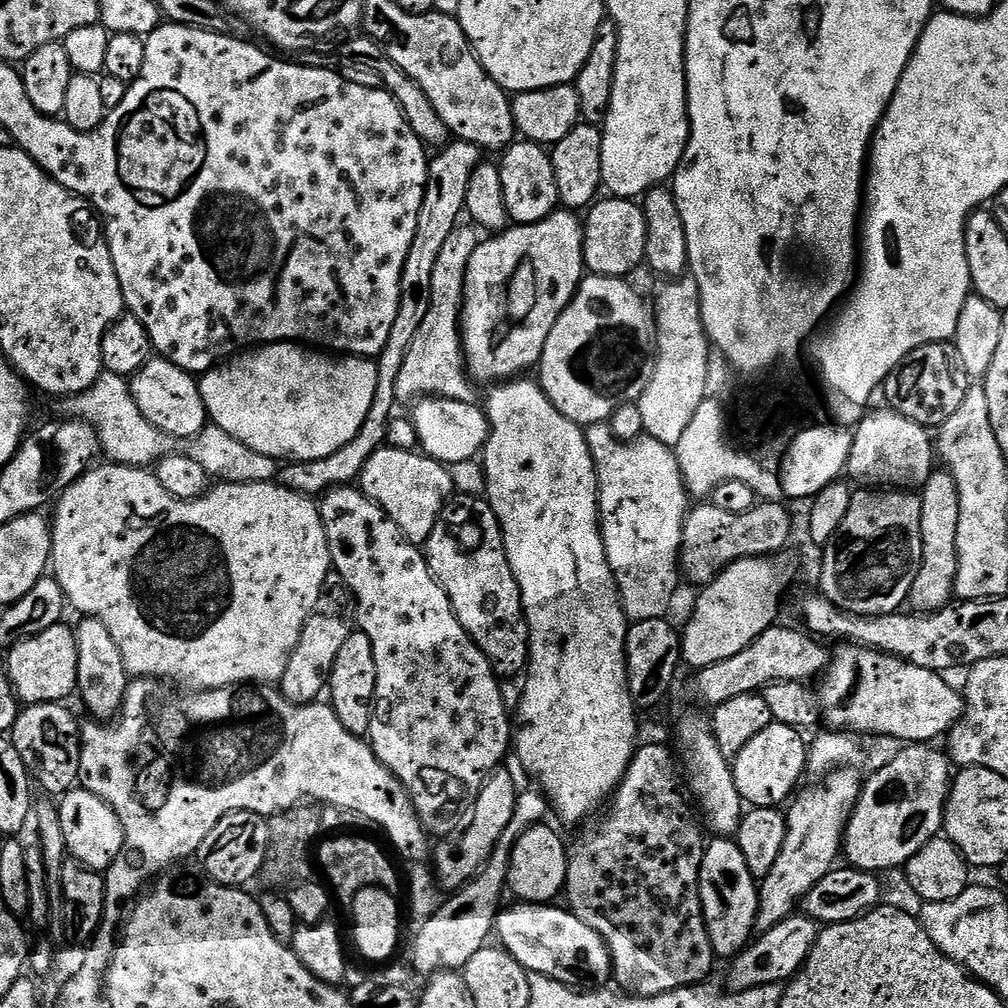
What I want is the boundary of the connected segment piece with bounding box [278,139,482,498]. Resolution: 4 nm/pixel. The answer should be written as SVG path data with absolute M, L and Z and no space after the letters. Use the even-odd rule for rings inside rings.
M459 139L449 141L439 152L441 153L437 157L434 156L429 161L426 194L423 196L422 210L418 214L418 229L403 267L398 318L394 318L394 330L390 330L390 338L378 357L378 386L374 402L370 406L370 414L366 414L366 422L362 422L362 430L358 430L358 434L354 434L354 438L349 444L342 446L342 450L326 458L288 462L279 469L279 483L290 490L301 492L304 496L320 498L333 488L359 481L360 471L364 469L368 459L388 439L388 424L394 419L395 413L392 411L398 407L398 370L402 370L404 355L406 350L410 350L410 342L414 342L414 334L418 334L418 326L422 326L422 318L426 318L426 310L432 297L434 266L437 265L443 243L458 227L458 218L463 215L470 174L482 162L482 150L475 144Z

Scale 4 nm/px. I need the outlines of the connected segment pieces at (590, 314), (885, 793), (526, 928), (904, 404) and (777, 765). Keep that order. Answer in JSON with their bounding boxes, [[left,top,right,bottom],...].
[[538,275,656,426],[843,743,954,874],[494,902,613,990],[882,342,970,430],[732,721,808,808]]

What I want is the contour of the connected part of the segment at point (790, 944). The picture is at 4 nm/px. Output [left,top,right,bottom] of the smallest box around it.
[727,914,820,992]

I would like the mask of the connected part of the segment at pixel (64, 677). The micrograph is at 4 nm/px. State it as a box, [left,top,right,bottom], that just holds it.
[6,622,78,705]

